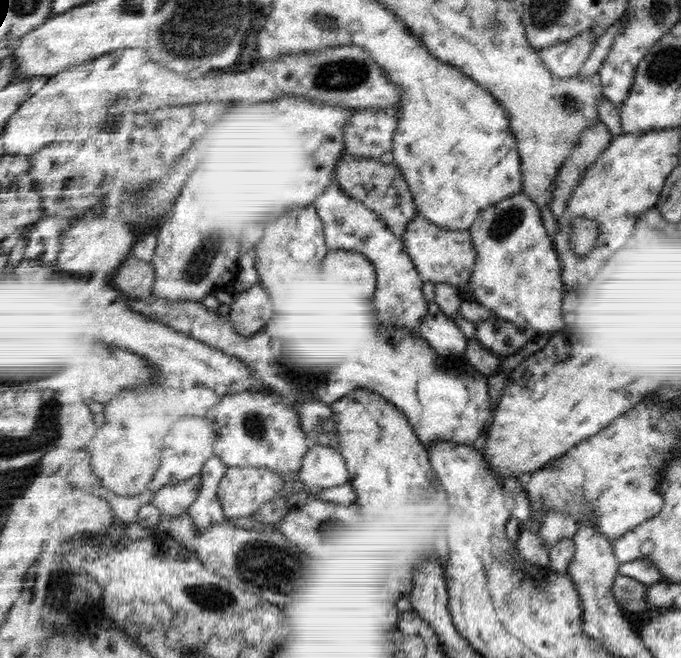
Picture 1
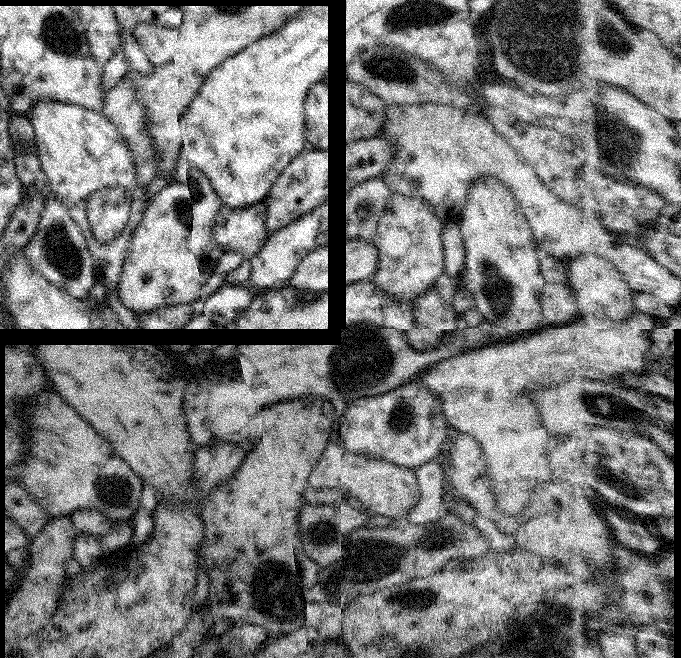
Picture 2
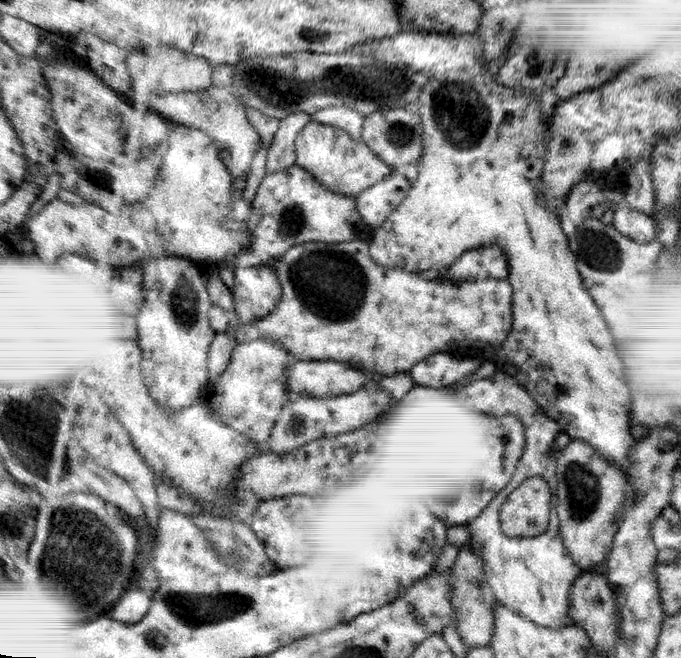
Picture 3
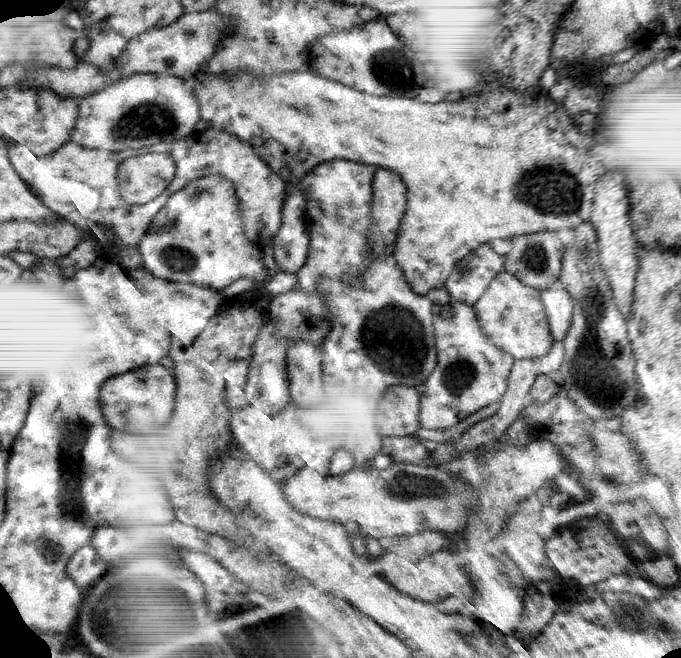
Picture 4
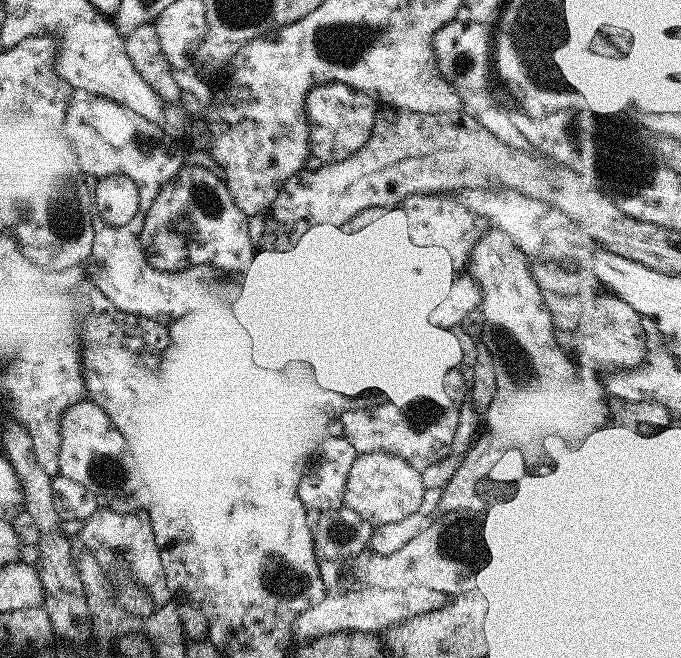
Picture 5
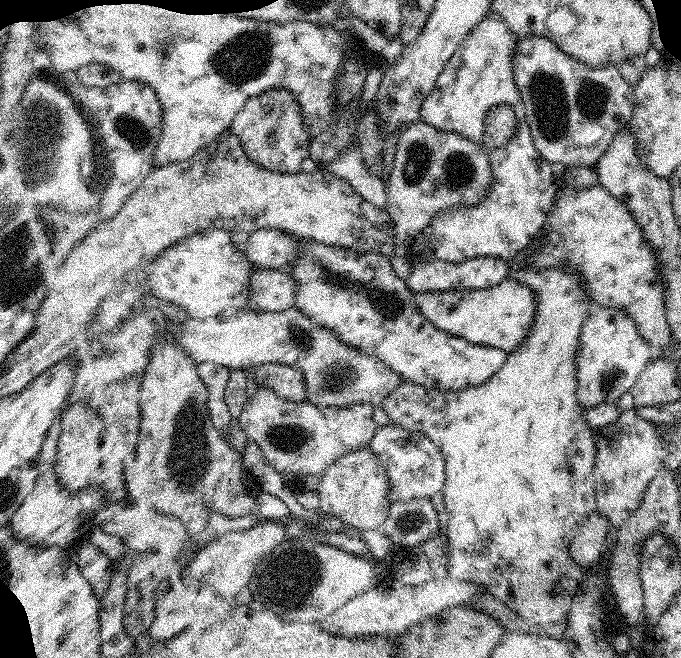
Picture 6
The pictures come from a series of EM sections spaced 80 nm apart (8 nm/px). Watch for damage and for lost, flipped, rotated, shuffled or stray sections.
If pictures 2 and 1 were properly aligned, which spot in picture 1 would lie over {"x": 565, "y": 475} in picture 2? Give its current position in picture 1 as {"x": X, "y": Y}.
{"x": 80, "y": 444}

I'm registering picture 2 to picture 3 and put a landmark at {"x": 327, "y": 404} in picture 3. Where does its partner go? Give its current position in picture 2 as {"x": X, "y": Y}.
{"x": 322, "y": 246}

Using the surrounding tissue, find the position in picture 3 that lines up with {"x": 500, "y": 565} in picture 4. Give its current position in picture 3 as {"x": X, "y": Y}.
{"x": 94, "y": 210}

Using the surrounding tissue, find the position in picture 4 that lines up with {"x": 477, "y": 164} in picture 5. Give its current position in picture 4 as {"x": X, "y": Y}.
{"x": 227, "y": 508}

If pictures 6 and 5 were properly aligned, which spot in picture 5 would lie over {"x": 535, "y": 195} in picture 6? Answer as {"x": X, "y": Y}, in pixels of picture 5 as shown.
{"x": 109, "y": 277}

